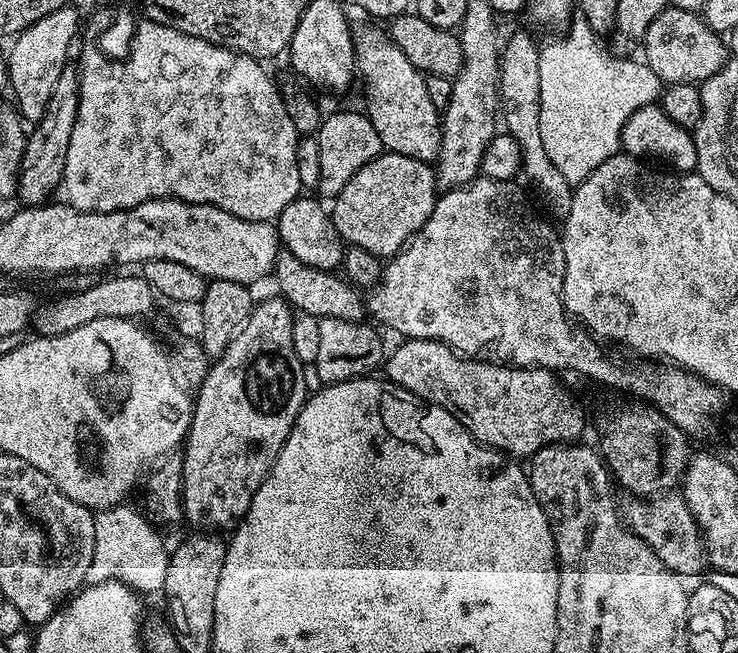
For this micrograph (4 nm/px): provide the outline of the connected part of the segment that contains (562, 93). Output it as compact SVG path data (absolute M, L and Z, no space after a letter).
M582 18L573 19L561 40L540 48L539 85L541 86L541 134L542 143L559 173L575 186L581 184L606 158L621 151L620 136L628 120L647 104L656 104L662 96L662 83L645 62L636 60L615 60L600 45L601 37Z

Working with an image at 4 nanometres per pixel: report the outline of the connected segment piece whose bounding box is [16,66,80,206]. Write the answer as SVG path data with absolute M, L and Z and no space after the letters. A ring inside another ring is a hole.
M65 67L64 72L54 85L54 94L50 94L48 109L41 120L35 121L36 128L27 133L24 141L24 153L20 163L20 177L16 187L16 196L24 206L47 204L53 199L52 191L61 187L66 166L66 150L70 146L70 133L74 130L74 118L78 118L80 101L80 78L77 69Z

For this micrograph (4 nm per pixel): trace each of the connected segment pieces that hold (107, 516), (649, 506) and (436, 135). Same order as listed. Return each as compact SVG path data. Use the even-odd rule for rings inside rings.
M127 503L117 508L102 508L95 513L94 522L94 558L90 562L88 580L93 584L102 584L107 580L120 580L135 588L137 593L163 593L166 582L166 566L169 549L164 549L164 540L151 528L153 525L141 512L128 508Z
M661 494L651 498L628 498L622 504L624 525L642 542L649 544L658 558L678 578L696 576L706 568L706 549L698 535L688 504L680 494Z
M364 28L355 33L356 71L364 79L364 96L368 99L366 115L378 130L381 149L397 152L415 160L435 161L442 142L442 112L435 108L427 94L425 73L419 72L398 50L391 35L380 28Z

